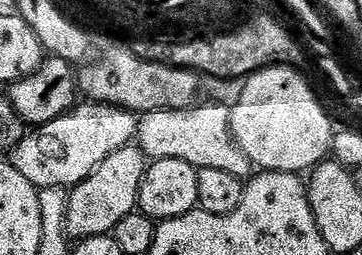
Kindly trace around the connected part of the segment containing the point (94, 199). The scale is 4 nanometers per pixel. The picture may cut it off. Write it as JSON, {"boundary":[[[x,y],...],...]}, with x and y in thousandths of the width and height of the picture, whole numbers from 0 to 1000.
{"boundary":[[[378,565],[345,569],[331,592],[298,608],[243,702],[202,729],[191,745],[193,792],[182,847],[182,910],[196,933],[290,929],[312,918],[320,875],[343,859],[343,843],[373,831],[381,796],[387,718],[403,682],[409,620]]]}

